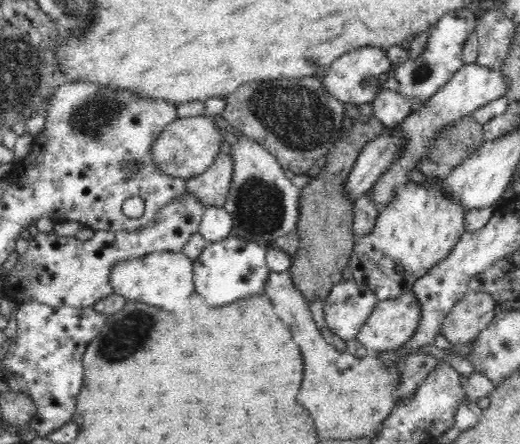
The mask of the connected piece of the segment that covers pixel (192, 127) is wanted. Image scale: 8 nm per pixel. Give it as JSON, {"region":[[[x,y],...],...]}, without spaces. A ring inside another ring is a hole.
{"region":[[[210,116],[184,117],[169,123],[152,145],[150,156],[168,177],[186,181],[205,173],[222,147],[222,132]]]}

